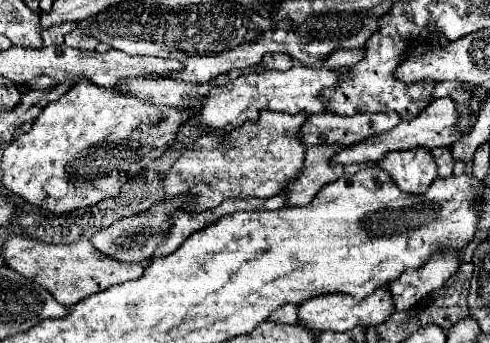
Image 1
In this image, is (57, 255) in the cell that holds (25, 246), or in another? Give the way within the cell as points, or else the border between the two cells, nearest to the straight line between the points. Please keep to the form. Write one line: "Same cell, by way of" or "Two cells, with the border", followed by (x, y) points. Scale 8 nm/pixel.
Same cell, by way of (31, 243)

